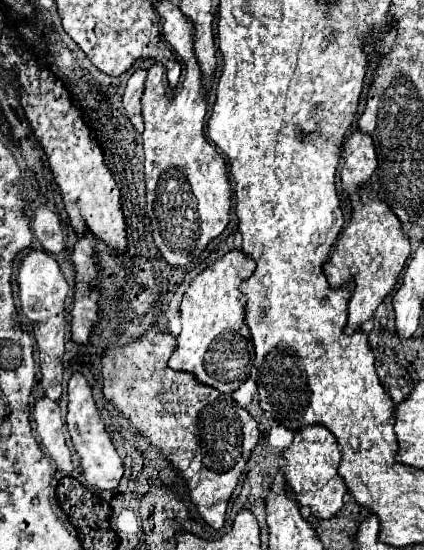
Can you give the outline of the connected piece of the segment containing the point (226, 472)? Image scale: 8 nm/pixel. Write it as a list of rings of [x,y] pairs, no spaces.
[[[151,325],[139,339],[129,341],[127,345],[117,345],[107,349],[101,359],[103,393],[131,421],[135,429],[147,435],[153,445],[161,447],[161,451],[167,455],[173,467],[179,469],[181,477],[187,481],[189,495],[197,505],[199,515],[213,529],[221,529],[225,521],[227,501],[259,439],[259,423],[243,407],[239,407],[231,395],[225,395],[209,385],[203,385],[201,381],[195,381],[191,373],[173,371],[167,365],[167,361],[175,345],[177,339],[169,331],[159,331],[157,325]]]

